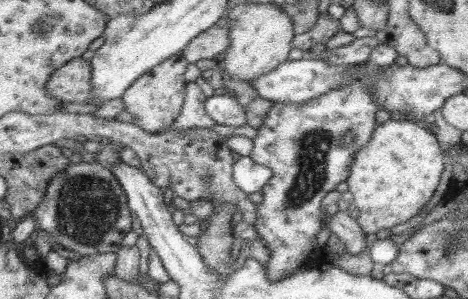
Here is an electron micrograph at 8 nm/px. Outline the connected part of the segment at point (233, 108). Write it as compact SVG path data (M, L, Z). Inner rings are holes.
M217 92L204 105L206 114L218 125L240 128L247 124L244 109L229 94Z

